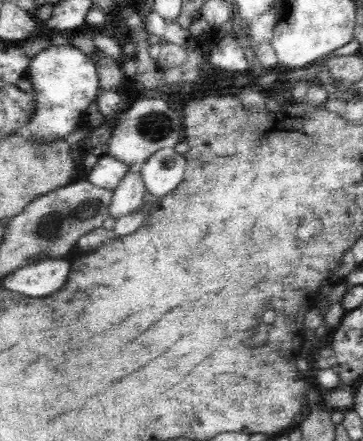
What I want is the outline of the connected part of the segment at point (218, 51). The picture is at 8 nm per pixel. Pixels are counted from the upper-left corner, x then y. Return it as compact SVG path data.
M233 36L222 38L211 46L208 61L222 71L249 72L248 59L244 48Z

